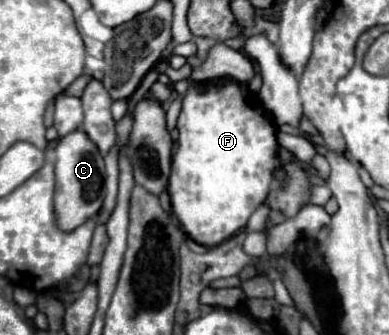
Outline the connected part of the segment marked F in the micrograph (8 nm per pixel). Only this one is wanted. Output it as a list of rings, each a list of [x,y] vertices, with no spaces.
[[[224,78],[206,82],[202,86],[202,92],[192,86],[182,94],[182,112],[178,116],[176,142],[178,148],[172,158],[172,174],[168,184],[172,212],[180,220],[188,238],[208,248],[218,246],[220,242],[238,234],[246,226],[250,214],[260,204],[264,204],[268,196],[274,170],[280,166],[276,128],[246,82]]]

